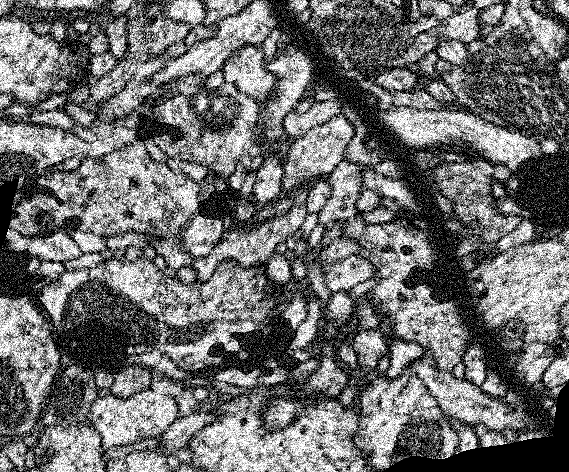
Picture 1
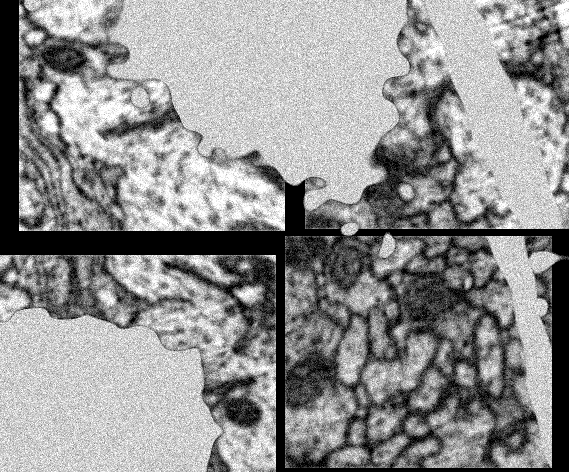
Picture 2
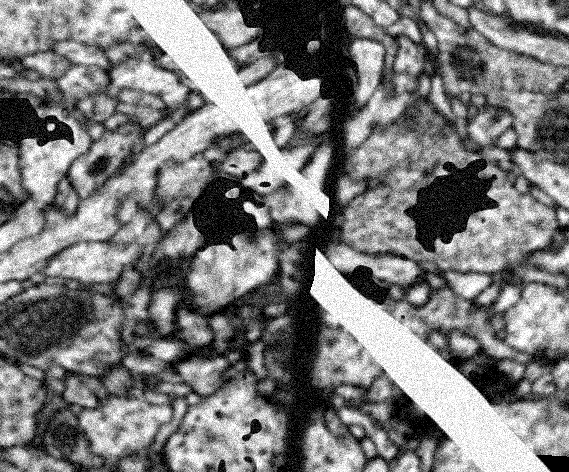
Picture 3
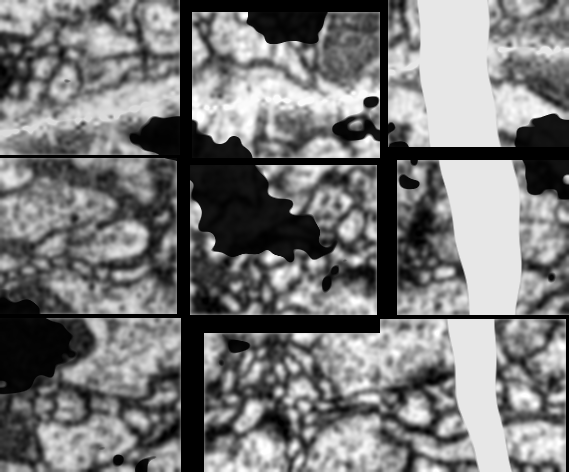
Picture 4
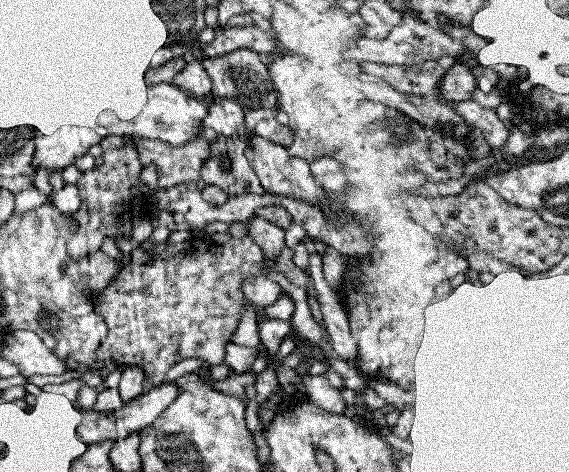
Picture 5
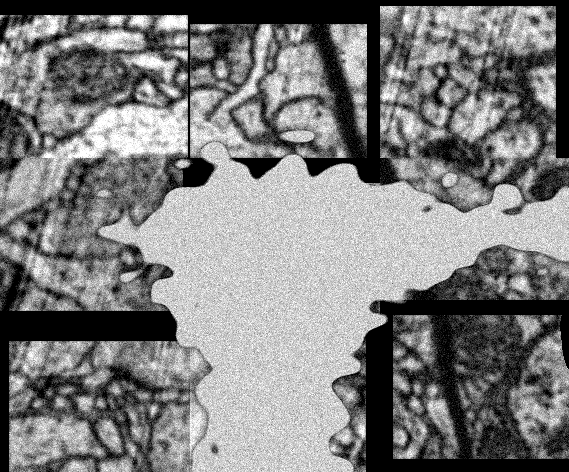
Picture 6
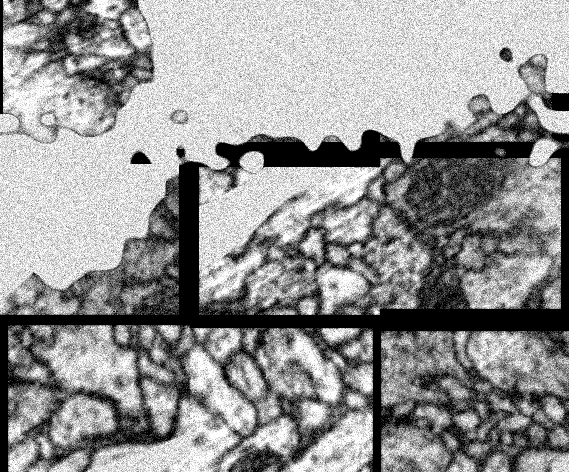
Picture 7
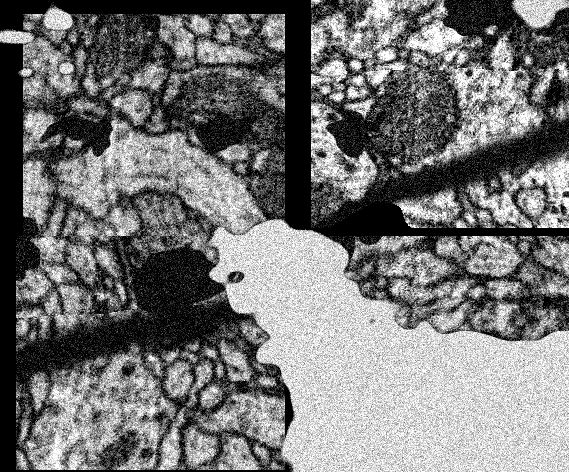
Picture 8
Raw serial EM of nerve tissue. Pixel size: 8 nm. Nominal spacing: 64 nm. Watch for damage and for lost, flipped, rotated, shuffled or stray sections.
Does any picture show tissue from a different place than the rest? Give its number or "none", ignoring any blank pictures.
2

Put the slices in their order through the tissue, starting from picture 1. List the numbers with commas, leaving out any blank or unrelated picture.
1, 5, 4, 8, 6, 7, 3

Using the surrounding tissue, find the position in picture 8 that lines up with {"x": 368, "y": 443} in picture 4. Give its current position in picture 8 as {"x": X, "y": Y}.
{"x": 115, "y": 392}

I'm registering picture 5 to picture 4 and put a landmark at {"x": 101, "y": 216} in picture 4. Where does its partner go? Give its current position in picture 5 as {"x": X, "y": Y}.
{"x": 432, "y": 221}

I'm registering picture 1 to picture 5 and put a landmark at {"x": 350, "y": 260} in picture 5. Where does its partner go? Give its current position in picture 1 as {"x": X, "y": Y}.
{"x": 258, "y": 271}

